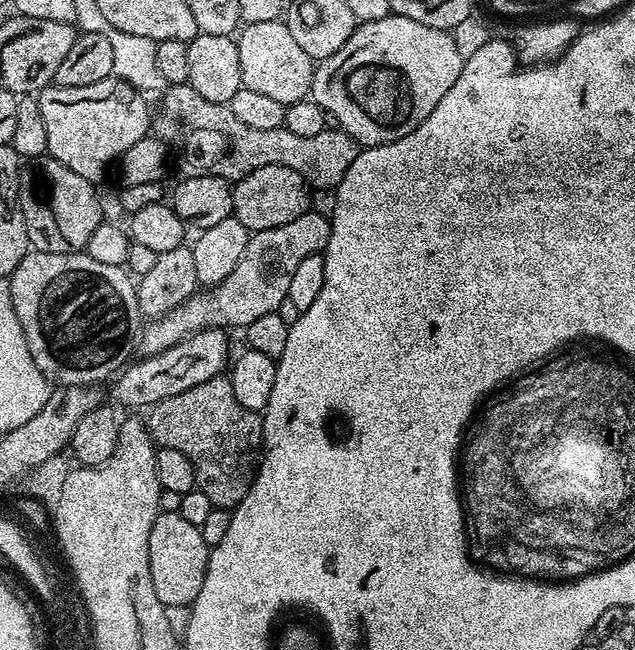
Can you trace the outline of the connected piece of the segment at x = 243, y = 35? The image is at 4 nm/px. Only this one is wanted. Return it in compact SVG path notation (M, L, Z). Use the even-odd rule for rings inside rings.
M283 19L244 24L239 29L236 45L242 62L243 87L259 90L285 106L303 100L311 93L314 61L308 57L306 50L302 50L302 46L298 46Z

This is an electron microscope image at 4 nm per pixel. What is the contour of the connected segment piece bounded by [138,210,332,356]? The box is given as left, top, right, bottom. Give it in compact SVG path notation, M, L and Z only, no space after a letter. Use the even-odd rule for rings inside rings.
M311 210L294 218L294 222L251 233L242 258L238 258L238 266L226 274L224 281L207 290L197 290L189 300L184 300L165 316L155 317L145 332L143 329L139 347L144 347L147 355L156 356L203 328L243 329L254 322L254 318L262 318L262 314L280 312L285 307L294 270L302 258L321 255L330 242L331 233L331 219Z

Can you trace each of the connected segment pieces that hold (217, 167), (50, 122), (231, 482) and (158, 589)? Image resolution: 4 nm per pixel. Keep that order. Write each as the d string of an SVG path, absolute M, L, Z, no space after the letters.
M189 83L171 85L163 96L160 113L157 116L155 113L154 116L155 135L166 137L169 145L180 144L180 160L185 168L183 171L193 176L220 176L224 180L235 182L262 166L290 166L290 170L298 170L298 174L302 174L302 178L313 189L335 190L342 178L346 178L346 170L350 170L358 151L356 139L336 126L325 127L322 134L314 134L311 138L290 134L290 130L285 127L278 130L253 130L239 118L234 118L234 110L230 110L228 105L206 102L206 98L195 92Z
M109 78L102 82L93 82L90 86L77 88L57 88L49 86L39 93L38 99L42 106L42 119L46 121L47 155L53 156L62 166L74 170L82 178L99 182L108 172L108 167L115 165L138 142L150 132L150 112L144 101L145 93L127 81Z
M227 375L198 382L174 398L159 400L148 414L146 427L153 441L162 448L182 450L194 462L196 488L210 498L212 507L231 510L244 501L262 459L264 422L261 413L246 410L234 398L234 386Z
M161 511L150 530L150 578L154 582L154 594L164 607L188 606L198 598L208 569L210 546L202 538L200 528L186 522L179 511Z

